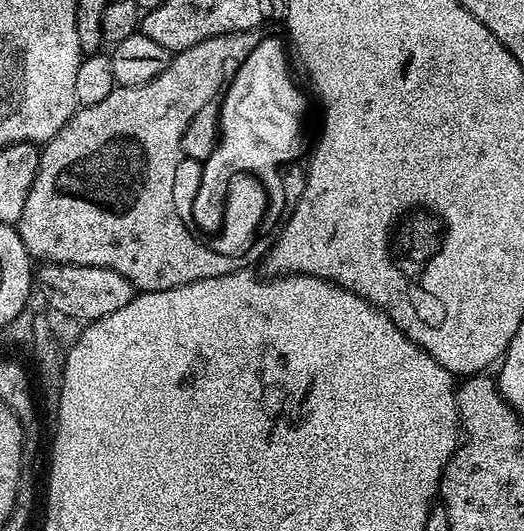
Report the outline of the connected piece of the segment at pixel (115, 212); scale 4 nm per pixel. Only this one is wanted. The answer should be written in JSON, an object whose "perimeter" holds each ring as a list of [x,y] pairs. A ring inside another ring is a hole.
{"perimeter":[[[258,30],[233,32],[216,38],[208,38],[188,50],[177,53],[164,70],[164,74],[152,78],[152,82],[144,82],[140,86],[128,86],[127,88],[115,86],[112,94],[108,94],[108,98],[104,98],[104,102],[96,102],[96,106],[88,106],[87,108],[79,107],[73,118],[51,140],[46,141],[41,149],[36,178],[32,182],[28,202],[24,202],[24,214],[20,214],[16,225],[20,238],[26,249],[30,251],[31,257],[35,261],[48,264],[75,264],[76,266],[111,268],[120,274],[124,274],[124,278],[128,278],[128,282],[133,284],[139,293],[163,292],[164,290],[172,290],[176,286],[200,282],[204,278],[220,278],[224,274],[243,271],[247,266],[250,266],[253,260],[261,261],[269,252],[271,246],[274,245],[274,239],[278,237],[279,229],[277,227],[271,226],[263,230],[258,236],[247,235],[246,241],[243,244],[236,245],[235,248],[230,244],[221,244],[218,240],[210,241],[212,233],[202,228],[201,219],[198,217],[200,206],[194,195],[200,186],[203,161],[201,159],[194,160],[190,138],[192,136],[191,130],[195,128],[198,119],[208,110],[217,109],[221,105],[222,98],[226,95],[228,86],[232,82],[232,78],[226,78],[228,72],[232,73],[232,70],[236,70],[236,64],[242,64],[244,58],[248,58],[248,54],[252,54],[252,50],[256,50],[256,46],[263,38],[263,33]],[[182,94],[186,94],[186,98],[190,98],[190,102],[184,104]]]}

